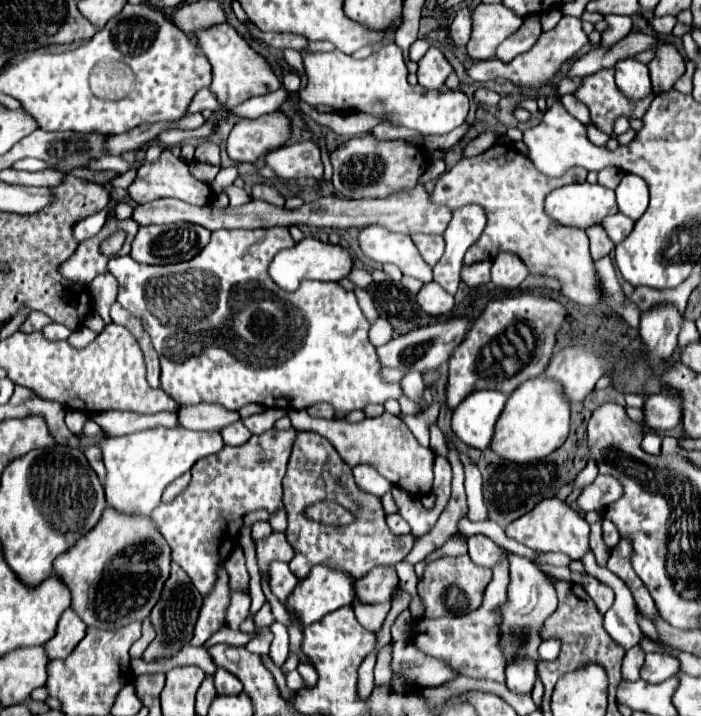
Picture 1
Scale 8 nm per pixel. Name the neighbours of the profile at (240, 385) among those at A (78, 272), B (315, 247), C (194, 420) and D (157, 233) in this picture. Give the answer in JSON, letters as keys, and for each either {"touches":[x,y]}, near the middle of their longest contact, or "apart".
{"A":{"touches":[121,256]},"B":{"touches":[300,283]},"C":{"touches":[213,403]},"D":{"touches":[171,263]}}

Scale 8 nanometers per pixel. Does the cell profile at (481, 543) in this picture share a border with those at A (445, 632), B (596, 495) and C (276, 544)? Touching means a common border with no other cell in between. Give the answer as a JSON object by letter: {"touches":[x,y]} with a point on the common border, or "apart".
{"A":{"touches":[500,560]},"B":"apart","C":"apart"}

